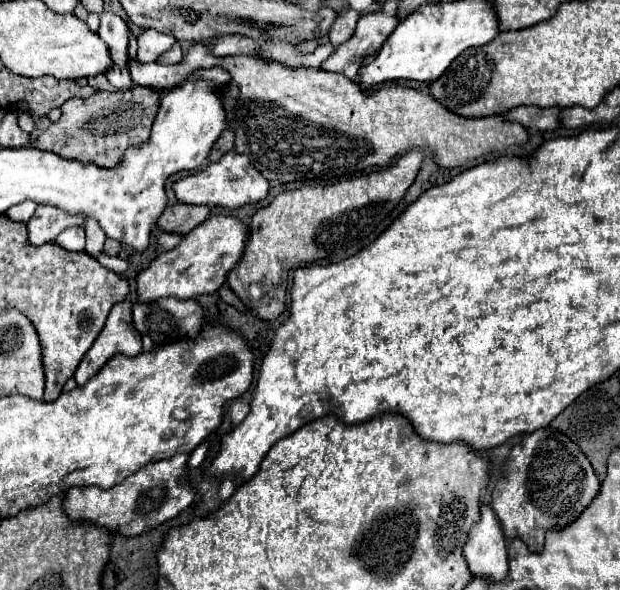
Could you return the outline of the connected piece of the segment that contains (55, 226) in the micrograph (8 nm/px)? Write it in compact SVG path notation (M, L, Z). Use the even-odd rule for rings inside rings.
M39 205L35 209L35 215L31 217L31 221L27 223L29 227L29 241L31 245L45 245L45 243L53 243L57 239L57 235L73 225L81 225L83 217L71 217L65 213L59 213L53 207L47 205Z

